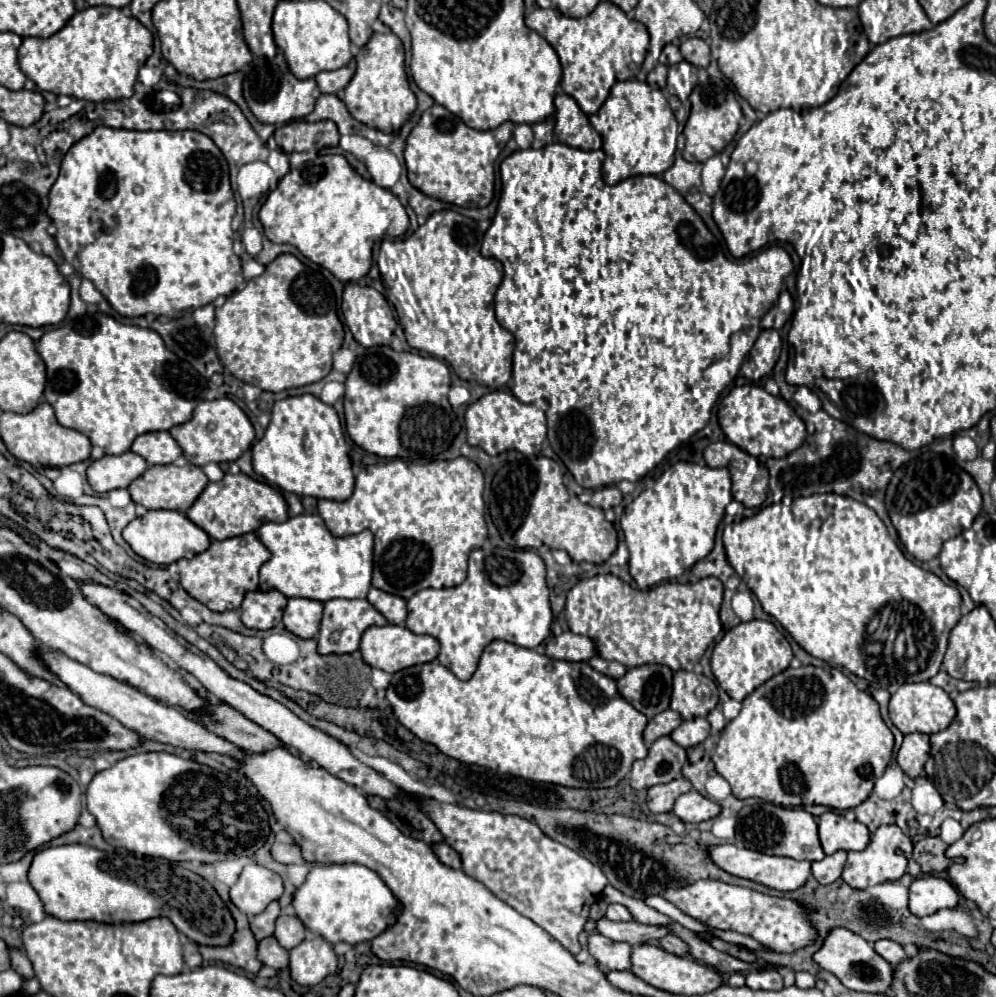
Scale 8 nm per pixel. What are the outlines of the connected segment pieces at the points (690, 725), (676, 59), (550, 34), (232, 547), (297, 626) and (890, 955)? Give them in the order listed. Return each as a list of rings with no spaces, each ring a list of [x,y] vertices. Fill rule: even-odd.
[[[696,717],[690,721],[682,721],[680,727],[676,727],[676,731],[672,731],[670,739],[674,743],[678,743],[680,747],[688,749],[694,745],[700,745],[710,733],[710,723],[706,721],[706,717]]]
[[[666,45],[664,47],[664,51],[662,51],[662,55],[660,55],[660,63],[662,65],[674,65],[674,63],[680,63],[682,61],[682,55],[680,55],[680,51],[678,51],[678,47],[676,45]]]
[[[610,1],[600,3],[590,15],[580,19],[560,15],[556,9],[538,7],[526,15],[526,25],[540,33],[558,53],[562,63],[560,85],[566,95],[576,99],[586,115],[600,109],[616,81],[626,81],[638,73],[648,49],[646,27],[634,19],[628,19],[626,13]]]
[[[246,533],[224,541],[212,541],[212,545],[204,553],[192,559],[178,561],[180,585],[194,599],[204,603],[210,611],[220,611],[220,613],[232,611],[240,607],[248,591],[258,589],[258,571],[268,559],[270,559],[270,551],[260,543],[256,533]]]
[[[288,599],[284,609],[284,627],[302,639],[312,639],[318,633],[322,619],[322,603],[314,599]]]
[[[888,939],[878,941],[878,943],[874,945],[874,949],[876,949],[878,955],[882,955],[882,957],[884,957],[888,963],[892,963],[892,965],[902,963],[904,959],[910,959],[902,945],[898,945],[898,943],[894,943],[894,941],[888,941]]]

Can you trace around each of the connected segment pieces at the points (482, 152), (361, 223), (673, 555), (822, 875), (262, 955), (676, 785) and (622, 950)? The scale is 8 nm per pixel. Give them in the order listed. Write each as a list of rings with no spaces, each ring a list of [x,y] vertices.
[[[432,105],[422,113],[418,125],[410,131],[404,159],[412,187],[432,199],[458,207],[486,207],[494,195],[494,161],[512,137],[514,123],[504,123],[490,131],[476,131],[462,123],[442,105]]]
[[[318,155],[318,157],[314,159],[314,165],[302,165],[302,167],[290,169],[290,171],[278,181],[276,189],[270,191],[270,195],[268,195],[266,203],[262,205],[258,217],[260,217],[260,223],[262,223],[262,227],[264,227],[264,235],[266,235],[272,243],[288,243],[288,245],[294,245],[304,257],[308,257],[308,259],[310,259],[312,263],[316,263],[316,265],[326,267],[326,269],[328,269],[336,279],[340,279],[342,283],[358,281],[358,279],[362,279],[362,277],[368,273],[368,269],[370,269],[370,265],[372,265],[372,245],[374,245],[376,241],[384,239],[384,237],[400,237],[400,235],[404,235],[404,233],[407,232],[409,227],[409,218],[406,209],[404,209],[404,205],[398,201],[398,197],[392,195],[388,189],[382,189],[382,187],[374,185],[372,181],[362,179],[362,177],[348,165],[348,161],[346,161],[342,155]]]
[[[680,461],[672,465],[654,487],[642,491],[626,505],[620,527],[630,551],[630,575],[640,589],[676,579],[684,569],[704,559],[714,547],[718,523],[732,501],[730,471]]]
[[[836,851],[834,855],[828,855],[822,861],[812,863],[812,875],[820,885],[830,885],[836,879],[840,879],[844,863],[846,863],[846,853]]]
[[[266,937],[258,943],[258,959],[274,969],[286,969],[288,967],[288,951],[280,947],[276,937]]]
[[[680,777],[664,785],[654,785],[648,789],[648,807],[652,813],[668,813],[674,807],[674,801],[692,789],[690,781]]]
[[[592,933],[588,937],[588,949],[604,971],[630,971],[632,967],[632,945],[628,943],[614,943],[598,933]]]

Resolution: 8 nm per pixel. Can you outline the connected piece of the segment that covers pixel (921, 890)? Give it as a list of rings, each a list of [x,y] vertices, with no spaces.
[[[924,875],[914,879],[910,885],[910,911],[916,917],[926,917],[940,909],[956,905],[958,905],[958,893],[946,879]]]

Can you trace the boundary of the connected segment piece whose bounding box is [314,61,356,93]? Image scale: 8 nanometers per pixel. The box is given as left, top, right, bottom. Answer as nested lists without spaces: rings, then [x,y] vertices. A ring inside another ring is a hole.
[[[350,61],[348,65],[340,67],[340,69],[322,71],[322,73],[318,73],[314,79],[316,79],[316,83],[318,83],[320,93],[338,93],[338,91],[342,91],[342,89],[350,83],[354,71],[356,71],[356,63]]]

